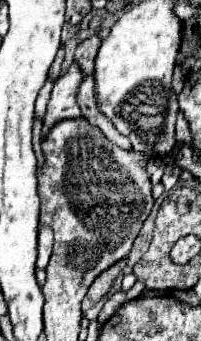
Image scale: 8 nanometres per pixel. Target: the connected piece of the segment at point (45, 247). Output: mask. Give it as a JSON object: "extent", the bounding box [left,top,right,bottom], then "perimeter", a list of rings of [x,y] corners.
{"extent":[36,227,52,269],"perimeter":[[[40,227],[40,231],[38,231],[38,261],[36,261],[38,269],[46,269],[50,253],[52,253],[52,229]]]}

